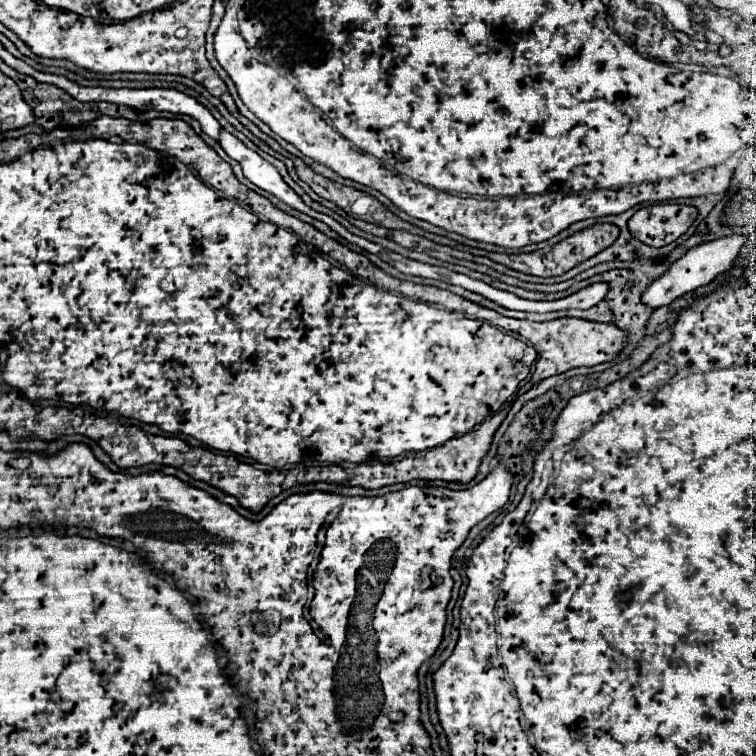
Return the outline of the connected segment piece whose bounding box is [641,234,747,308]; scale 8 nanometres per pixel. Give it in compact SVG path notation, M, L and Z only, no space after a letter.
M731 234L731 236L723 236L723 238L717 238L717 240L711 240L711 242L705 242L705 244L699 244L695 248L691 248L685 256L681 256L673 266L671 270L667 270L661 278L657 278L645 292L643 292L643 302L651 308L659 308L659 306L667 306L671 300L687 294L687 292L693 292L697 290L699 286L705 286L709 284L711 280L715 280L719 274L727 272L739 252L743 250L747 238L743 234Z

